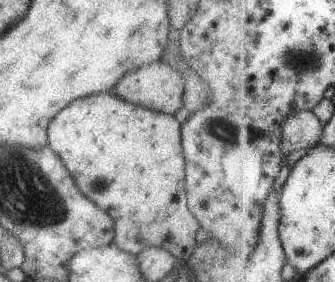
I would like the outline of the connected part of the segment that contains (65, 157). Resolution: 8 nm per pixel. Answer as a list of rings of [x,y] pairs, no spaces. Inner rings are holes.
[[[102,93],[76,98],[48,122],[48,148],[60,158],[82,196],[114,222],[113,244],[123,252],[136,255],[144,248],[156,247],[166,250],[176,260],[186,262],[197,246],[195,235],[199,224],[186,204],[180,126],[173,115],[158,113],[118,96]]]

